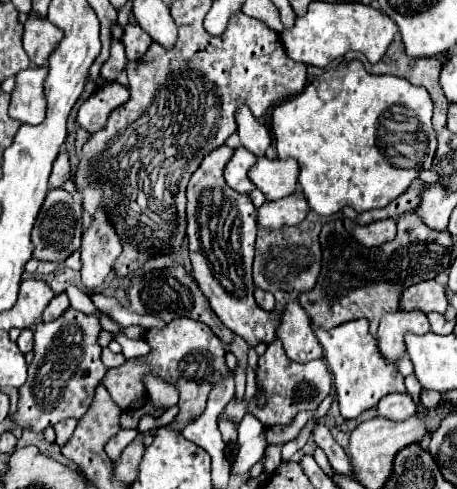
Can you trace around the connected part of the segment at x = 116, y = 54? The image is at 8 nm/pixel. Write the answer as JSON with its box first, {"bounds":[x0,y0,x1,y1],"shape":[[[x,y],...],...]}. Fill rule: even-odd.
{"bounds":[102,41,128,81],"shape":[[[112,41],[112,49],[110,49],[110,59],[104,63],[102,67],[102,77],[104,81],[116,81],[116,77],[124,71],[128,59],[126,59],[126,53],[124,53],[124,45],[122,41]]]}

